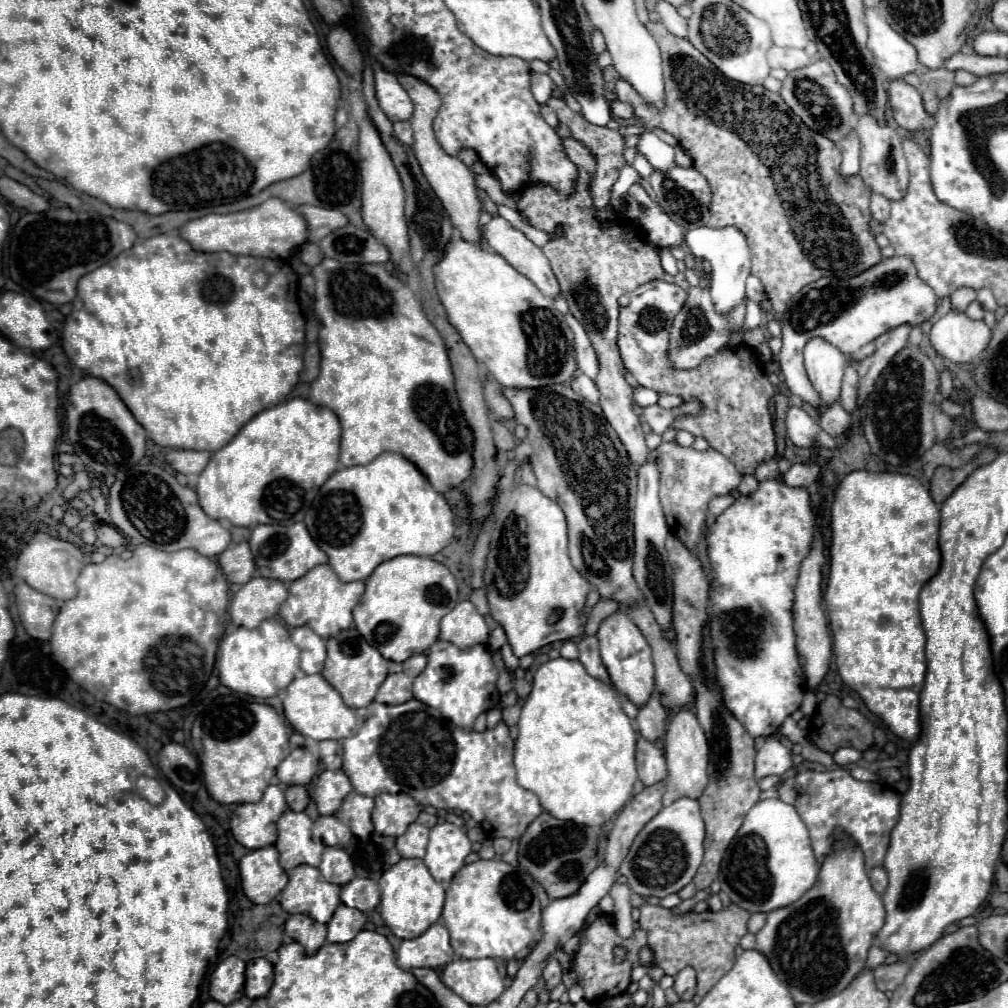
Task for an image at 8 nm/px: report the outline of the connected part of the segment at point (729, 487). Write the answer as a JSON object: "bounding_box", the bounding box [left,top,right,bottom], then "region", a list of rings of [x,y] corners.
{"bounding_box":[650,441,742,551],"region":[[[674,441],[662,443],[658,449],[654,449],[650,453],[650,457],[656,459],[662,469],[660,499],[662,499],[668,527],[670,527],[672,535],[678,537],[690,551],[696,551],[698,541],[702,537],[704,523],[706,523],[708,503],[714,497],[730,495],[734,489],[738,489],[742,475],[736,469],[736,465],[722,453],[718,453],[714,449],[706,449],[706,451],[684,449]]]}

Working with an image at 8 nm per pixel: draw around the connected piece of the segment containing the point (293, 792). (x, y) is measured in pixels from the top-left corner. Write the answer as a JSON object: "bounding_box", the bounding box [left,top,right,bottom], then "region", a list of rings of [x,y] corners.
{"bounding_box":[286,785,308,811],"region":[[[292,785],[286,789],[286,803],[290,809],[294,811],[304,811],[306,805],[308,805],[308,793],[302,785]]]}

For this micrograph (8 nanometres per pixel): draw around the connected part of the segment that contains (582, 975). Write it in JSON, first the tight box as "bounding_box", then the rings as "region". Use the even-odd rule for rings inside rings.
{"bounding_box":[574,915,648,1003],"region":[[[600,915],[584,933],[582,941],[580,941],[580,947],[578,951],[574,953],[574,973],[578,977],[578,985],[582,985],[584,989],[584,999],[590,1001],[590,1003],[600,1003],[604,999],[610,999],[610,997],[616,997],[616,995],[622,995],[626,993],[628,985],[632,983],[630,979],[630,973],[634,967],[642,965],[640,963],[640,951],[642,949],[648,949],[648,943],[642,941],[642,937],[646,937],[646,933],[642,929],[634,929],[632,937],[630,939],[624,939],[618,935],[616,931],[616,925],[614,925],[614,919],[610,915]],[[616,945],[624,945],[628,949],[628,957],[626,961],[622,963],[614,963],[612,959],[612,949]]]}

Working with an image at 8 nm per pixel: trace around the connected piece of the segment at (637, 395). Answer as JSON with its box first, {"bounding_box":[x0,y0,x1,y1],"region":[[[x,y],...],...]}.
{"bounding_box":[634,389,658,407],"region":[[[638,389],[634,391],[634,401],[640,405],[640,407],[648,407],[648,405],[654,405],[658,399],[658,395],[652,391],[652,389]]]}

